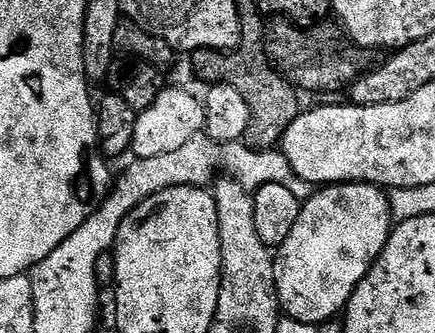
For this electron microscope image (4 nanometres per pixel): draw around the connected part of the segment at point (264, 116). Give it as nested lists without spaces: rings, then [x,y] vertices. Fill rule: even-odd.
[[[246,19],[241,25],[241,42],[232,50],[202,50],[192,53],[193,72],[205,86],[226,84],[235,86],[243,94],[251,109],[251,122],[247,126],[244,143],[254,150],[273,150],[285,137],[287,126],[301,115],[303,105],[298,89],[294,88],[269,61],[265,52],[265,24]]]

